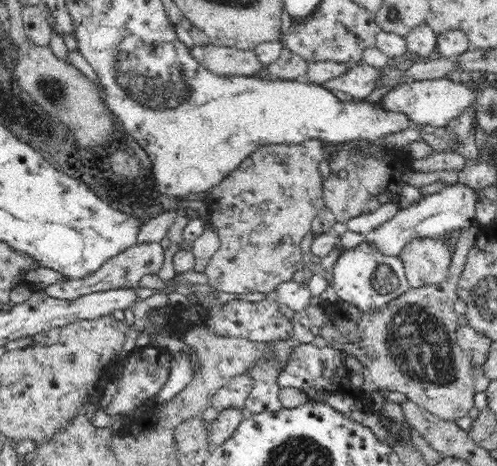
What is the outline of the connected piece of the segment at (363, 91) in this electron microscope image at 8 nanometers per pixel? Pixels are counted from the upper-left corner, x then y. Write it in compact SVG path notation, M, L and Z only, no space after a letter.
M362 62L353 65L342 76L326 80L322 86L330 92L344 92L354 100L362 100L374 90L380 69Z

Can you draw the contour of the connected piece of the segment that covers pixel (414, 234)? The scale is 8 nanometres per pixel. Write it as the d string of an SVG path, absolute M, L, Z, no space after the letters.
M462 184L447 185L440 192L422 196L421 199L408 208L401 208L394 218L380 224L378 228L367 232L364 240L376 247L376 251L386 256L398 257L404 245L414 238L448 237L456 228L468 228L475 225L476 203L480 200L480 192L475 188Z

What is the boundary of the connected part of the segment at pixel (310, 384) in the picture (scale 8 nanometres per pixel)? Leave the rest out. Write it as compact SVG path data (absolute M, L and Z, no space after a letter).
M300 344L298 348L294 348L292 360L286 364L286 368L279 374L277 383L280 388L298 388L310 399L317 400L318 403L325 403L332 406L336 411L349 416L356 422L362 422L376 436L388 443L388 431L386 427L380 425L380 419L374 415L372 409L367 405L368 395L364 394L361 389L356 390L350 383L351 370L345 366L342 356L338 349L333 347L318 348L313 344Z

